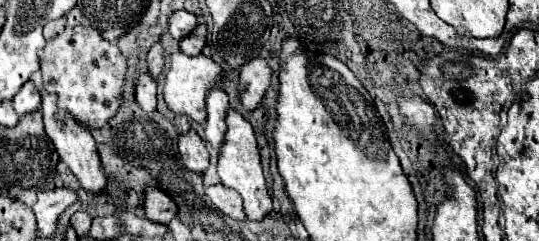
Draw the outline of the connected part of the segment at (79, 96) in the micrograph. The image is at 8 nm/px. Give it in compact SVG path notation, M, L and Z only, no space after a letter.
M66 26L60 34L46 42L40 54L40 72L44 90L58 96L56 120L66 116L84 128L104 128L122 104L126 58L116 44L102 40L102 34L92 26Z

